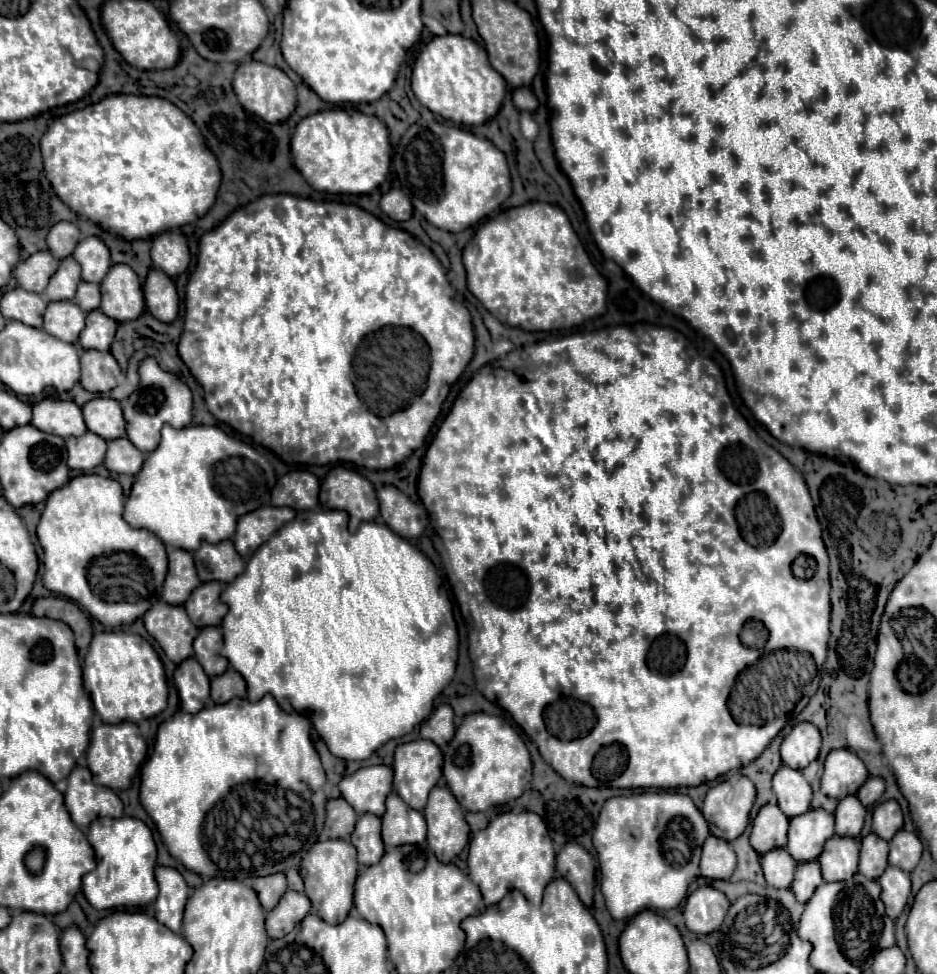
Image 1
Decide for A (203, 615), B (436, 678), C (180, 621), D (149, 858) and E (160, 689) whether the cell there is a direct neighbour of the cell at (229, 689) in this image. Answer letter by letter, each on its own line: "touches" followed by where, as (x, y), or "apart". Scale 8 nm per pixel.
A: apart
B: touches (242, 677)
C: apart
D: apart
E: apart

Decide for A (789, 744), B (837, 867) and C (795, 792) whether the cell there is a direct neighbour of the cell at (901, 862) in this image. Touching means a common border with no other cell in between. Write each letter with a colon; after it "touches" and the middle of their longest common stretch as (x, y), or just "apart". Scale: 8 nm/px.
A: apart
B: apart
C: apart

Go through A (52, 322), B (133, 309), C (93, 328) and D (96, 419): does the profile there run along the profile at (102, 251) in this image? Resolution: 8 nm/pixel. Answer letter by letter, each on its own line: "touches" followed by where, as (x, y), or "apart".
A: apart
B: touches (106, 273)
C: apart
D: apart

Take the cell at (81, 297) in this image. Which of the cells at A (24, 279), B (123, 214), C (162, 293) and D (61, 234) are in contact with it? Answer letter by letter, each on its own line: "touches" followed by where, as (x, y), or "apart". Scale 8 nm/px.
A: apart
B: apart
C: apart
D: apart

